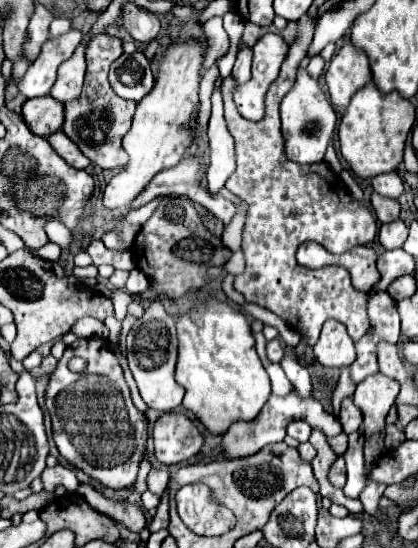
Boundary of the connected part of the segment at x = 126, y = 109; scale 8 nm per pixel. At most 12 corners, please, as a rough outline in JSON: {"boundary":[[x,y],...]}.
{"boundary":[[95,36],[63,132],[101,168],[123,168],[135,102],[107,74],[121,38]]}

